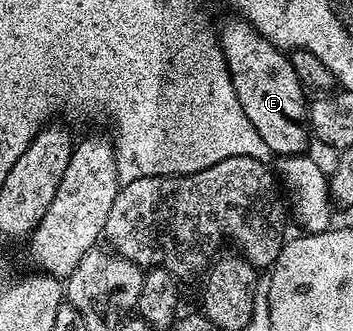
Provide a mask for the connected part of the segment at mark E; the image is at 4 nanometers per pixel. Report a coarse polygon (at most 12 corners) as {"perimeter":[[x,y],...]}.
{"perimeter":[[234,18],[218,33],[253,130],[306,153],[309,96],[291,57]]}

